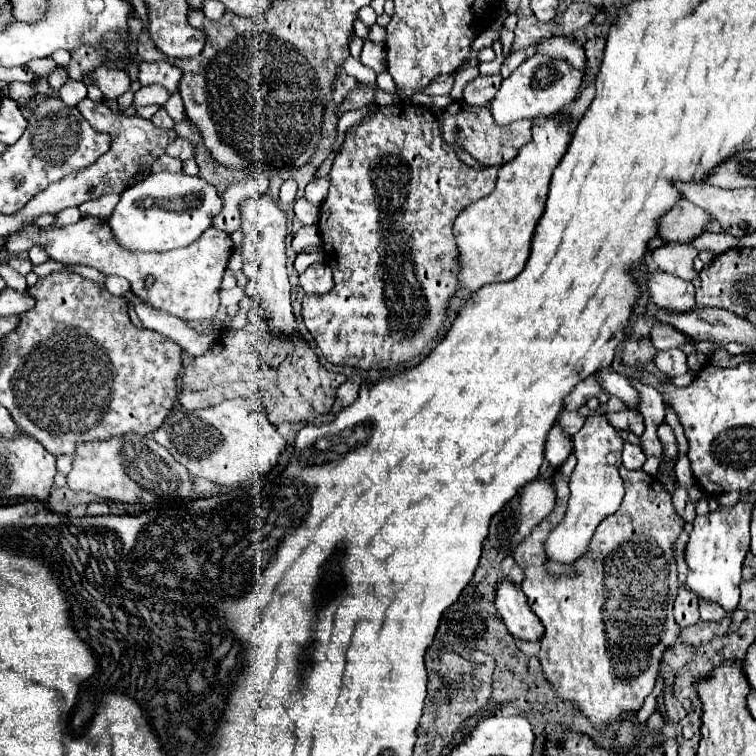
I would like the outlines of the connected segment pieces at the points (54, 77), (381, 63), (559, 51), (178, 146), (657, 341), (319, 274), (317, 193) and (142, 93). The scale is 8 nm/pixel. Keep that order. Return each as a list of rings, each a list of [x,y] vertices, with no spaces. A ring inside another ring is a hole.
[[[57,67],[57,69],[51,72],[51,75],[49,75],[48,83],[54,91],[58,91],[61,86],[66,82],[67,78],[67,71],[61,67]]]
[[[365,41],[363,51],[361,51],[361,63],[373,69],[375,73],[385,73],[387,71],[387,53],[383,43],[373,43]]]
[[[549,37],[549,39],[541,39],[537,41],[537,53],[545,53],[553,59],[561,59],[561,61],[567,61],[571,67],[575,69],[585,69],[585,51],[583,47],[573,41],[573,39],[567,39],[567,37]]]
[[[177,137],[171,145],[167,145],[167,155],[171,155],[171,157],[177,157],[177,159],[181,159],[181,161],[185,161],[185,159],[193,159],[193,145],[187,141],[187,139],[181,139],[181,137]]]
[[[657,323],[653,329],[651,329],[651,343],[655,349],[659,351],[665,351],[665,349],[675,349],[675,347],[681,347],[681,345],[695,345],[695,339],[687,337],[685,333],[677,331],[675,327],[667,325],[667,323]]]
[[[327,263],[311,265],[305,273],[299,275],[299,283],[307,295],[321,295],[333,287],[333,273]]]
[[[329,177],[313,179],[313,181],[309,181],[309,185],[305,187],[305,199],[311,201],[313,205],[321,205],[323,199],[327,197],[327,189],[329,189]]]
[[[149,85],[149,87],[141,87],[137,93],[134,94],[133,106],[137,109],[141,106],[146,105],[165,105],[165,101],[169,99],[169,93],[167,93],[167,89],[163,89],[161,85],[157,87],[153,87],[153,85]]]

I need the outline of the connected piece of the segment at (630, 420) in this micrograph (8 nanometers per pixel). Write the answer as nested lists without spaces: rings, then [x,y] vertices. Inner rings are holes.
[[[619,411],[619,413],[607,413],[607,419],[611,425],[615,425],[619,431],[633,431],[635,435],[643,435],[643,415],[639,411]]]

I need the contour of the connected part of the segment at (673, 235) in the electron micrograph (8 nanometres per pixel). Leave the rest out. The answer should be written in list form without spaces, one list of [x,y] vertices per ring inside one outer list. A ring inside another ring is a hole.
[[[679,201],[661,221],[661,237],[675,243],[691,243],[695,237],[705,233],[705,227],[711,223],[711,215],[691,201]]]

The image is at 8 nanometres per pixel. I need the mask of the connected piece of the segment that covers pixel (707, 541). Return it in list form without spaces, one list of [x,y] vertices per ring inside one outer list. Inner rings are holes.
[[[739,501],[733,507],[719,507],[713,513],[697,515],[693,521],[693,531],[685,547],[685,561],[689,565],[687,587],[703,599],[717,601],[727,613],[733,613],[739,605],[739,583],[743,559],[751,545],[751,513],[753,503]]]

